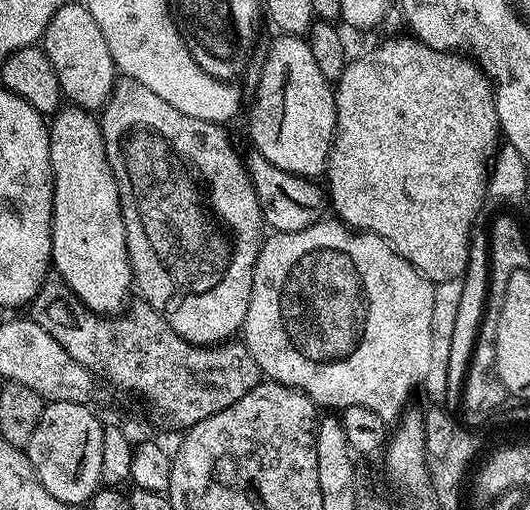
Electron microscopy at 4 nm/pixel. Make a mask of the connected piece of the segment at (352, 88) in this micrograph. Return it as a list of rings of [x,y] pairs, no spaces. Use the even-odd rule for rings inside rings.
[[[406,35],[393,37],[390,41],[375,46],[374,49],[366,48],[360,56],[352,58],[346,64],[341,78],[335,83],[333,98],[337,108],[337,130],[333,133],[333,145],[329,148],[327,201],[332,212],[333,209],[337,212],[334,213],[336,220],[342,221],[351,229],[379,235],[392,245],[400,257],[410,261],[428,281],[436,283],[450,281],[456,277],[462,278],[468,266],[469,232],[474,219],[482,212],[481,204],[487,201],[489,170],[503,137],[501,124],[497,118],[495,86],[488,75],[482,71],[476,60],[460,52],[432,49],[427,47],[427,43],[418,41],[416,37]]]

